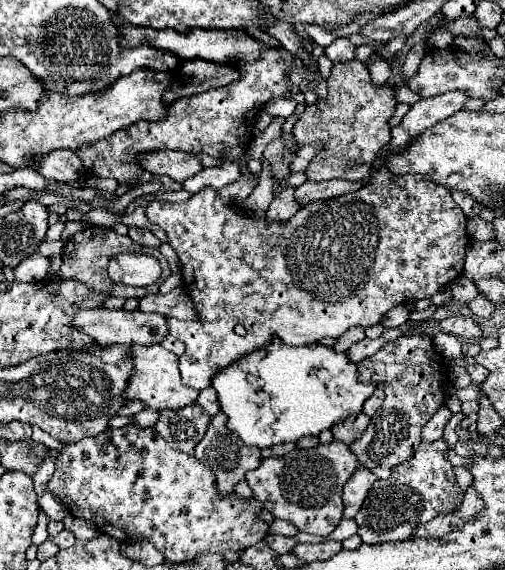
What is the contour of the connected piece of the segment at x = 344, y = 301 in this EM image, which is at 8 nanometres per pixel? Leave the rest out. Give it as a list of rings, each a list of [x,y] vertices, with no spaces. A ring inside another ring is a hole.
[[[449,91],[417,101],[403,121],[391,129],[391,143],[373,163],[373,181],[369,185],[355,193],[313,201],[285,223],[269,217],[255,219],[239,205],[221,199],[213,187],[203,187],[183,203],[153,201],[147,205],[147,219],[167,233],[169,245],[181,261],[183,287],[189,289],[197,313],[197,321],[167,317],[169,333],[187,345],[187,351],[179,357],[183,385],[197,391],[207,389],[217,365],[229,365],[241,355],[267,345],[273,335],[279,335],[287,345],[309,345],[325,337],[341,337],[349,327],[373,327],[381,323],[385,313],[395,305],[431,299],[463,273],[465,249],[471,237],[465,227],[467,217],[457,209],[451,193],[421,175],[395,177],[383,163],[385,155],[399,151],[433,123],[461,111],[467,99],[469,95],[465,91]],[[237,323],[241,323],[245,331],[237,333]]]

